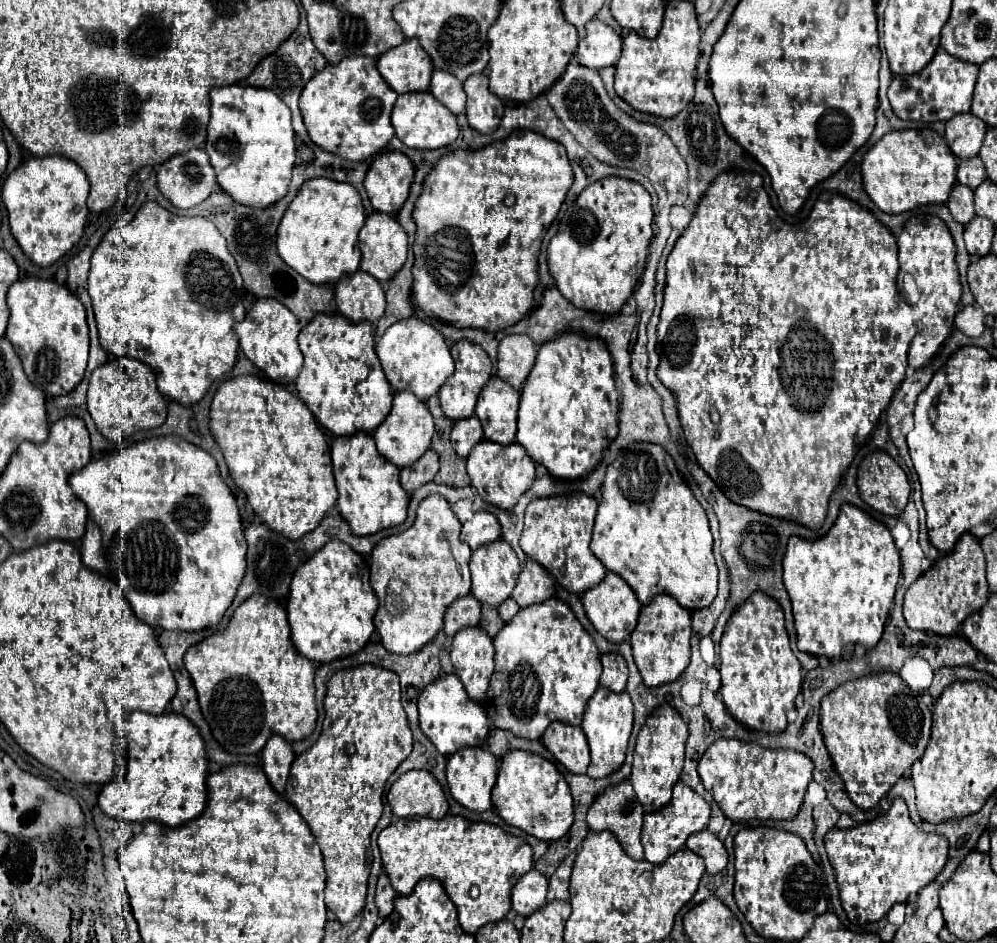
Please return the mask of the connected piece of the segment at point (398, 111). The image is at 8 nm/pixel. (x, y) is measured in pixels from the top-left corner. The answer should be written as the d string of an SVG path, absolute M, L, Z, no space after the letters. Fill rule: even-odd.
M415 91L415 93L399 95L397 101L395 101L395 107L393 107L391 123L395 127L395 135L407 147L413 147L413 149L449 147L459 135L459 127L457 127L455 115L445 105L441 105L429 91Z

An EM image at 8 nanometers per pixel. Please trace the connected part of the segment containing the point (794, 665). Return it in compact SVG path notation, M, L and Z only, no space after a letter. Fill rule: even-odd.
M761 591L753 593L727 621L719 643L719 655L719 693L727 713L749 729L781 733L787 727L787 711L795 707L795 697L801 691L803 667L789 647L783 609L777 601Z

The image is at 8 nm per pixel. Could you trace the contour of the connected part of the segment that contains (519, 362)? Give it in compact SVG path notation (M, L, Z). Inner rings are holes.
M507 335L497 351L497 375L515 389L521 389L535 361L535 353L537 347L527 335Z

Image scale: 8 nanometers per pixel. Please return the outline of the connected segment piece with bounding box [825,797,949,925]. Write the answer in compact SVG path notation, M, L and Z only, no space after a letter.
M901 797L891 803L891 809L851 829L831 829L825 835L825 849L837 875L841 905L855 925L865 925L883 919L891 905L905 903L909 895L917 895L943 869L949 853L949 841L935 833L923 833L909 817Z

